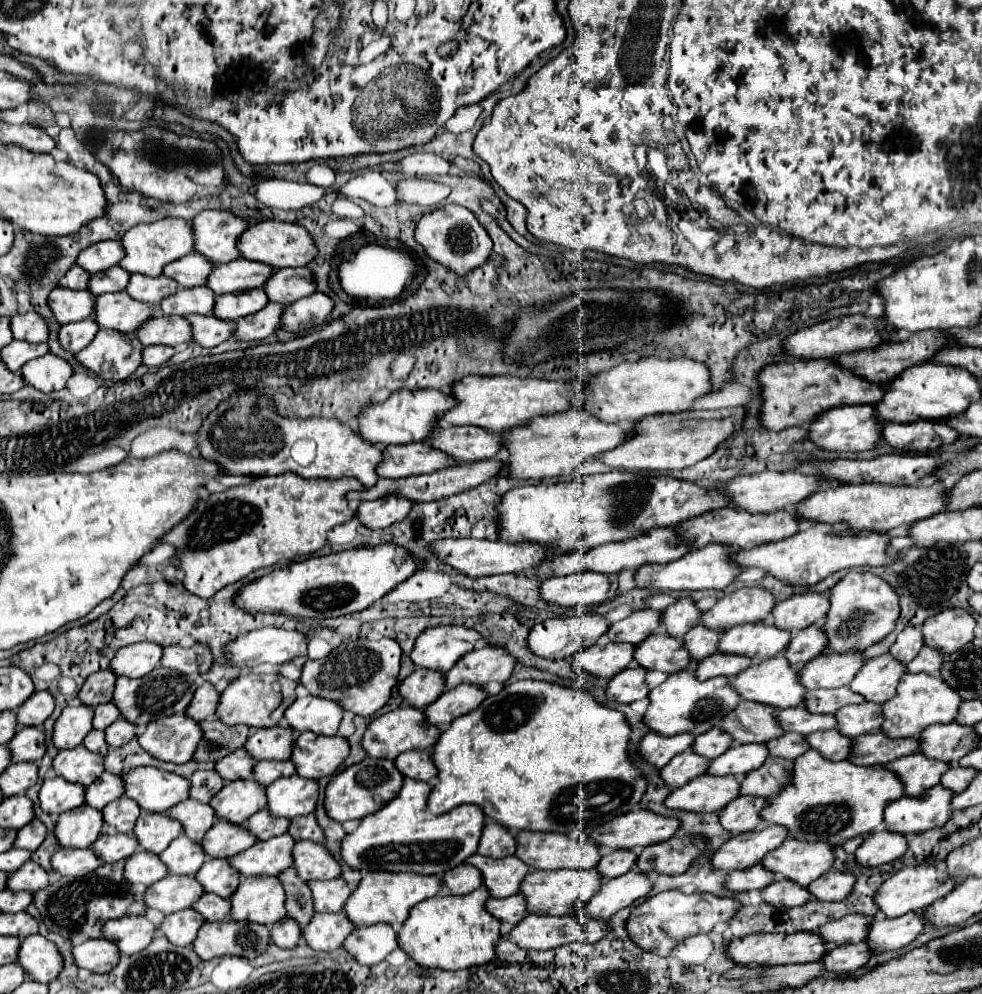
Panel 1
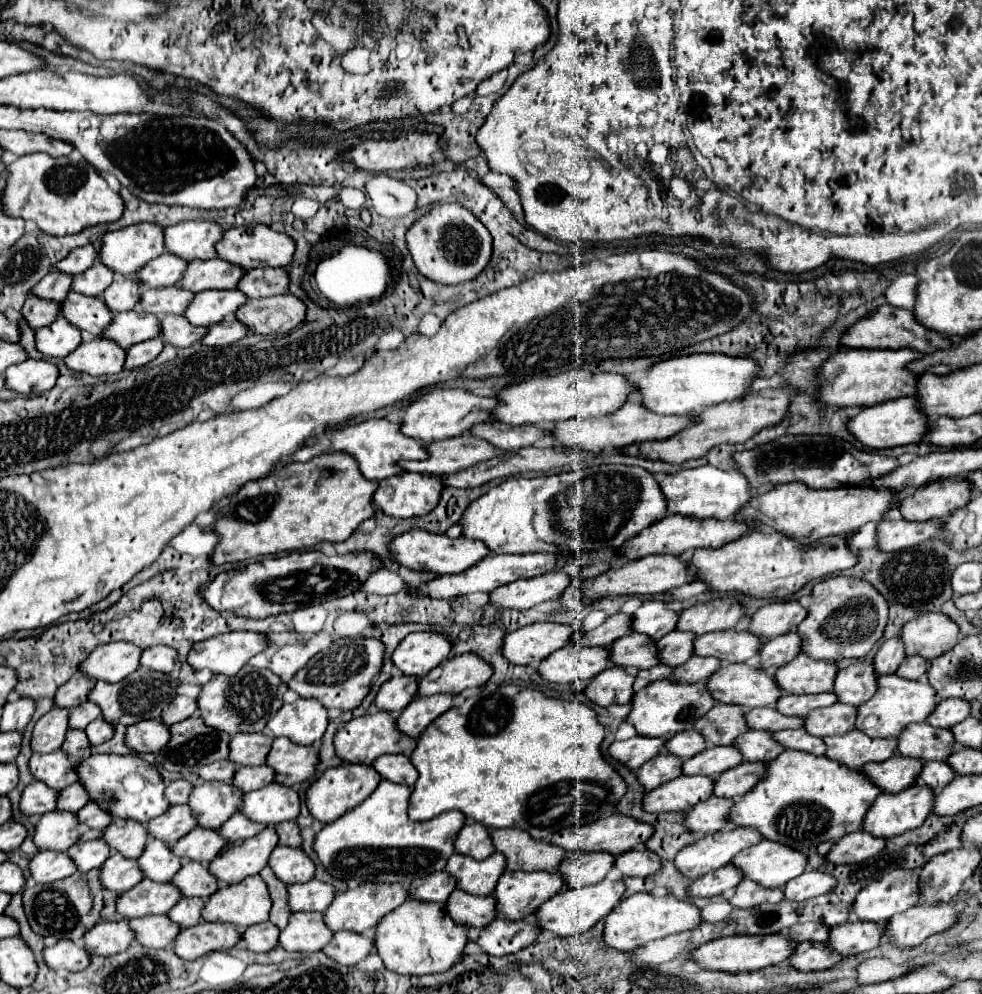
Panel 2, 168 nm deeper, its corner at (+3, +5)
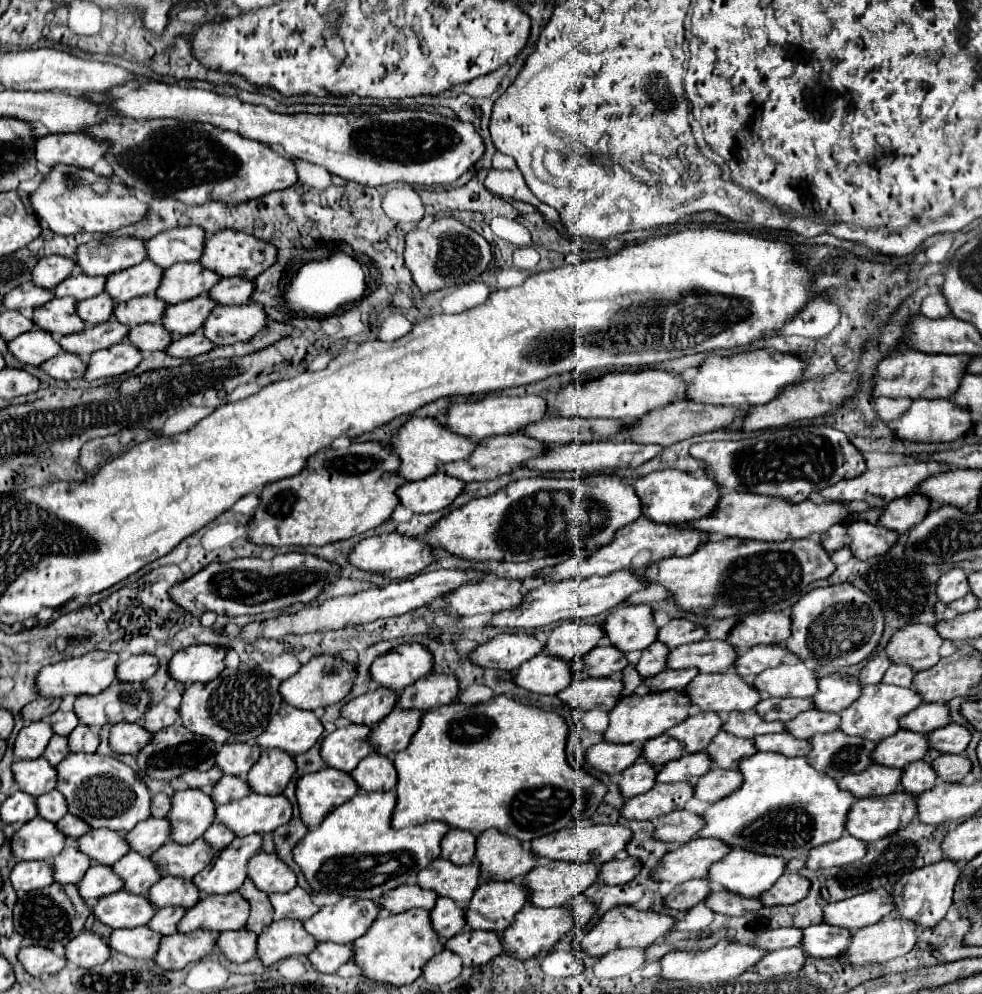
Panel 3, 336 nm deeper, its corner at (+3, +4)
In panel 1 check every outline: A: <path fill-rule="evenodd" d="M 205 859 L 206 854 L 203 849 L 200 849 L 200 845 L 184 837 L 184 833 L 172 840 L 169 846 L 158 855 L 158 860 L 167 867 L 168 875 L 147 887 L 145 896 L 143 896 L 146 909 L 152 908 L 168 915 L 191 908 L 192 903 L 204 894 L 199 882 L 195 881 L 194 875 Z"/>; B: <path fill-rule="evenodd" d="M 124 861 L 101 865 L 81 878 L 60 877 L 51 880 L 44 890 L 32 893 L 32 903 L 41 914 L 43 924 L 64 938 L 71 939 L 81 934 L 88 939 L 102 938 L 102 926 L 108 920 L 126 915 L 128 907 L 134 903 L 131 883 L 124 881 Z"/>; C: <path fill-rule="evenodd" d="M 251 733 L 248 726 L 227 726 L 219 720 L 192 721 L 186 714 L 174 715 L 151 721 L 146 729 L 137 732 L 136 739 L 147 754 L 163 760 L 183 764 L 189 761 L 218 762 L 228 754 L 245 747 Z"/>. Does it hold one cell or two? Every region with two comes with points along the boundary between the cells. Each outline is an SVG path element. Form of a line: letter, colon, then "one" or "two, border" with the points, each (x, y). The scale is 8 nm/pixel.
A: two, border (168, 875), (182, 876), (185, 874), (193, 876)
B: one
C: two, border (198, 723), (202, 736), (191, 754), (191, 760)

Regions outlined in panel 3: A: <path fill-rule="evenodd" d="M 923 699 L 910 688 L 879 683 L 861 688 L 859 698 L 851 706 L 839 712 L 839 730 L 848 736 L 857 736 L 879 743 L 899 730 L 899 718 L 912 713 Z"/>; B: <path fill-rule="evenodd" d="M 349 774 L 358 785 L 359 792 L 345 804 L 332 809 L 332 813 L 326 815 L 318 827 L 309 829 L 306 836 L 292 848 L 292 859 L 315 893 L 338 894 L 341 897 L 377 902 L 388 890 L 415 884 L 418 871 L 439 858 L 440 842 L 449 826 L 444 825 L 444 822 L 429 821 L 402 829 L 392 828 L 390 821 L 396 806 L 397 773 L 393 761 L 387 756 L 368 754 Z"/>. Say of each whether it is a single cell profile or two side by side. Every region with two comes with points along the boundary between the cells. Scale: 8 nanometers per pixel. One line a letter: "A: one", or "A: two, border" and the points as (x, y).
A: one
B: two, border (359, 791), (377, 791), (394, 791)

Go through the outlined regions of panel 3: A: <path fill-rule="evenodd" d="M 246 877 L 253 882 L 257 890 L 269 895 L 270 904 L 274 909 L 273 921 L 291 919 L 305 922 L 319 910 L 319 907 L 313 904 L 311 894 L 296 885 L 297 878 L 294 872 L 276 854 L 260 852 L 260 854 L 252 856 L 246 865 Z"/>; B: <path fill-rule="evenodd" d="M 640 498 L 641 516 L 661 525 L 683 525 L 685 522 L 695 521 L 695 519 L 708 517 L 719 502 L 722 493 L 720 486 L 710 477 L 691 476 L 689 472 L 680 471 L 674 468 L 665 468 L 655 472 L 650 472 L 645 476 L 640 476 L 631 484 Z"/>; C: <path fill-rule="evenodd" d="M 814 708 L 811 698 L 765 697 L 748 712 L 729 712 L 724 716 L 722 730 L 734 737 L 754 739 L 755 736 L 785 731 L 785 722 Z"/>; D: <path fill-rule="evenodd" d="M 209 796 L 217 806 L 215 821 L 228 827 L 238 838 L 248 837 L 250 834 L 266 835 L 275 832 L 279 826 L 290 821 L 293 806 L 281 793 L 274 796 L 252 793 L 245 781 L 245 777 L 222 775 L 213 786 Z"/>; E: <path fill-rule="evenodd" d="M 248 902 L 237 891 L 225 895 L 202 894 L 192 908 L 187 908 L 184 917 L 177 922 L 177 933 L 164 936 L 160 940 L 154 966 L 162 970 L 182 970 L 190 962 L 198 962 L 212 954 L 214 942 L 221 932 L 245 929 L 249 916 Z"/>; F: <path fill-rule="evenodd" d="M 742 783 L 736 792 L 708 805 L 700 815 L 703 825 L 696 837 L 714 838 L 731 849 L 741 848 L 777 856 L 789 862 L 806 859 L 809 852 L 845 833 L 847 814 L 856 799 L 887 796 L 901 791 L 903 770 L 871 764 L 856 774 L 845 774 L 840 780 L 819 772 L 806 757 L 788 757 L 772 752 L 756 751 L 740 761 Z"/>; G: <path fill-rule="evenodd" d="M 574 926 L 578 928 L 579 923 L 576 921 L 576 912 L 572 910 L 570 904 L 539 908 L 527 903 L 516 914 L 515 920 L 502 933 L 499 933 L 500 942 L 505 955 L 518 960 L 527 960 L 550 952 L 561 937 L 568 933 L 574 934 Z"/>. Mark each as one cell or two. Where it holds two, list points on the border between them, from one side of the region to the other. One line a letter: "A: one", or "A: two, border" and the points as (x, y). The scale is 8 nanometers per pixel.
A: two, border (296, 886), (287, 891), (274, 892), (269, 895)
B: one
C: two, border (755, 709), (766, 721), (776, 720), (784, 723)
D: two, border (251, 793), (244, 795), (238, 800), (228, 801), (217, 806)
E: two, border (177, 932), (185, 933), (195, 929), (209, 929), (218, 933)
F: two, border (837, 780), (836, 783), (842, 789), (847, 790), (856, 798)
G: one

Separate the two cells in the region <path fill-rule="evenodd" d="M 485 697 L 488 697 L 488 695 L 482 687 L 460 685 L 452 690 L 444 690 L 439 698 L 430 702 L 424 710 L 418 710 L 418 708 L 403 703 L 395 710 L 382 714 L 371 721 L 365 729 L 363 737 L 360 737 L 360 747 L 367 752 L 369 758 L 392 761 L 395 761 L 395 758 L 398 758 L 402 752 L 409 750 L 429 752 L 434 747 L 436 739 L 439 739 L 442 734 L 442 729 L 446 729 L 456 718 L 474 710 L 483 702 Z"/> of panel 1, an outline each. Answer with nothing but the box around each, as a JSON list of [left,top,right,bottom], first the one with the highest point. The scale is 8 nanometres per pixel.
[[422,685,488,729],[360,703,442,761]]

